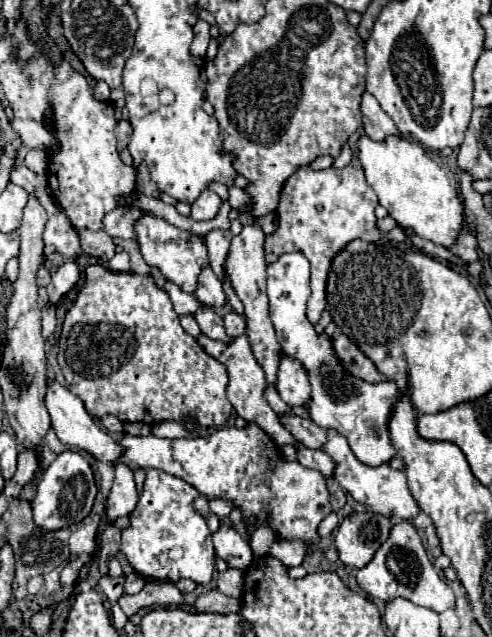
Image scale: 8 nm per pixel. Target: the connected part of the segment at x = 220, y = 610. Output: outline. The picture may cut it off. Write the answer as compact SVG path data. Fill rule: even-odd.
M208 590L206 594L198 596L194 604L196 612L208 612L208 614L236 614L240 608L240 600L224 596L220 590Z

